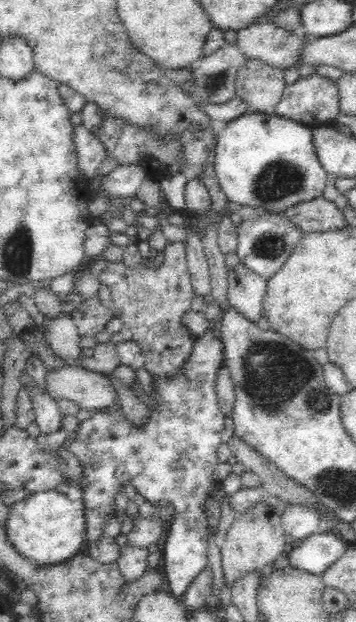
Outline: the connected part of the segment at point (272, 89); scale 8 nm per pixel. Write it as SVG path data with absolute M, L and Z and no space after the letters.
M249 58L238 71L237 97L251 104L255 112L274 113L274 105L281 97L286 83L283 69L261 59Z

